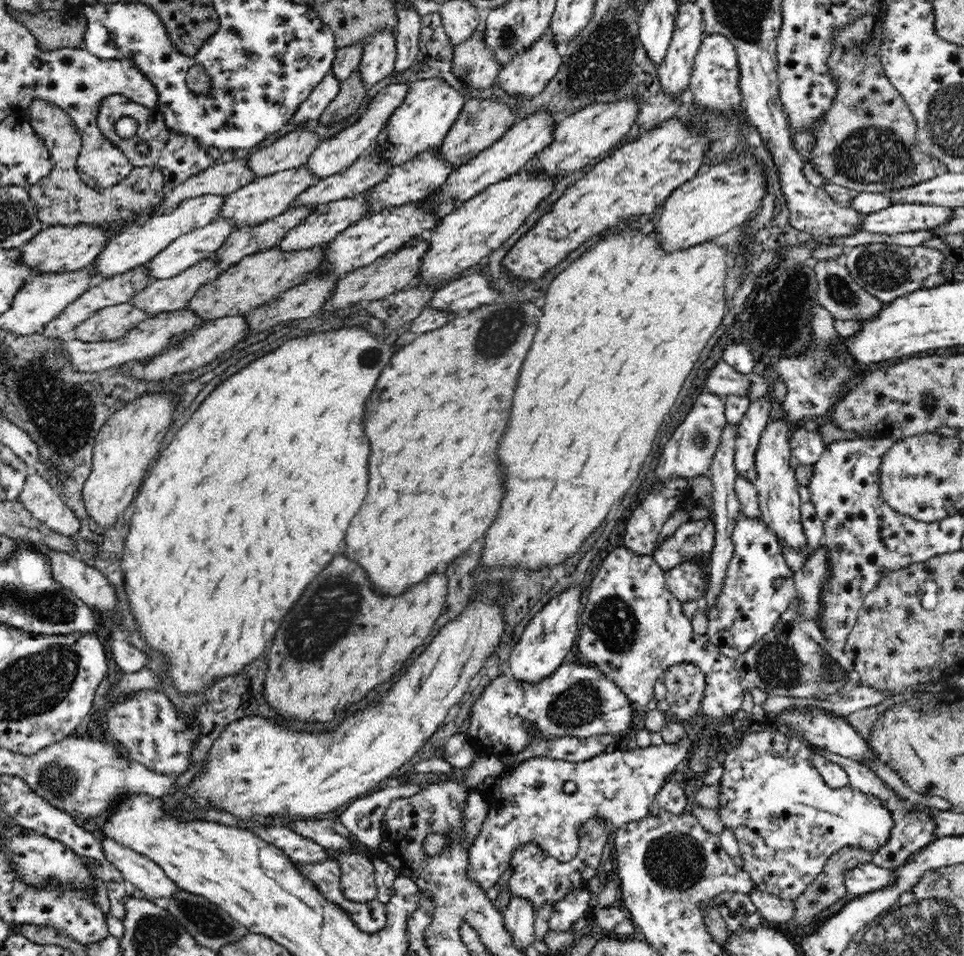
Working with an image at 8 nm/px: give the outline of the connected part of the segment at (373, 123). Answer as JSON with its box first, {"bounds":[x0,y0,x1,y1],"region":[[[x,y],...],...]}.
{"bounds":[303,82,410,180],"region":[[[398,82],[398,84],[390,84],[386,88],[382,88],[368,104],[365,113],[353,125],[348,125],[348,127],[329,139],[320,141],[317,149],[313,150],[313,153],[308,157],[303,166],[310,168],[310,171],[314,172],[314,175],[318,175],[320,180],[347,170],[351,163],[356,162],[370,148],[372,142],[380,134],[380,130],[387,125],[387,120],[393,115],[396,108],[404,102],[404,98],[408,96],[409,84],[410,82]]]}

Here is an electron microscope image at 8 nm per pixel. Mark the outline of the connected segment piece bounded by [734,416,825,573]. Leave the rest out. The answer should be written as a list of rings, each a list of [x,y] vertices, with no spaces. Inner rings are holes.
[[[772,416],[765,424],[755,454],[757,479],[753,484],[745,476],[736,476],[734,489],[740,501],[742,514],[752,519],[762,519],[764,524],[777,535],[782,548],[782,556],[794,573],[802,568],[812,552],[822,546],[824,528],[822,519],[817,516],[812,501],[801,502],[797,478],[791,468],[791,448],[789,438],[793,425],[784,418]]]

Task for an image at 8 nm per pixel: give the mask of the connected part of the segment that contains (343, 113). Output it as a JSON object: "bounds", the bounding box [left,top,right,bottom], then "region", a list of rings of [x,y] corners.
{"bounds":[319,71,366,126],"region":[[[355,71],[345,82],[341,83],[338,96],[319,116],[319,123],[324,126],[342,122],[354,116],[364,102],[366,86],[360,79],[360,72]]]}

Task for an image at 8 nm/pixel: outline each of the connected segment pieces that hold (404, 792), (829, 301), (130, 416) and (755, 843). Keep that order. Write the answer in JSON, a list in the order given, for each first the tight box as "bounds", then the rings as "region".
[{"bounds":[337,783,425,848],"region":[[[393,783],[389,787],[378,788],[370,796],[361,796],[350,802],[337,818],[362,844],[378,848],[388,805],[398,798],[411,798],[419,794],[424,787],[425,785],[418,783]]]},{"bounds":[811,260,886,323],"region":[[[821,260],[811,262],[811,265],[818,281],[816,290],[817,303],[822,308],[825,308],[827,312],[830,312],[835,320],[858,320],[863,323],[880,316],[880,310],[886,306],[886,303],[866,292],[852,278],[847,266],[842,261]]]},{"bounds":[82,394,176,529],"region":[[[148,394],[134,398],[116,410],[96,436],[92,470],[82,487],[86,515],[104,529],[118,523],[118,515],[134,500],[136,492],[147,476],[152,458],[160,450],[160,442],[172,422],[176,408],[174,394]]]},{"bounds":[719,729,894,901],"region":[[[781,729],[777,731],[752,731],[744,735],[740,742],[734,744],[732,748],[726,753],[723,763],[722,771],[720,773],[719,801],[720,816],[722,816],[722,824],[724,828],[732,828],[736,834],[737,842],[740,842],[740,850],[738,854],[741,856],[744,865],[743,869],[750,874],[750,879],[754,881],[755,890],[762,891],[775,897],[780,897],[784,901],[795,900],[805,890],[806,887],[822,872],[826,861],[837,853],[840,849],[856,848],[866,849],[872,854],[880,847],[883,847],[889,841],[890,831],[893,829],[894,820],[892,819],[892,812],[890,812],[882,800],[878,799],[876,795],[868,795],[865,792],[858,790],[850,785],[842,787],[830,787],[822,778],[822,775],[814,768],[811,756],[813,748],[801,738],[791,735]]]}]

